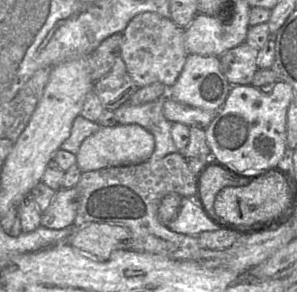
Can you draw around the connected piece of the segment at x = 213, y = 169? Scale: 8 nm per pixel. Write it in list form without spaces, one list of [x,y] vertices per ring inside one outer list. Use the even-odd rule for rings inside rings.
[[[215,163],[210,164],[202,174],[199,182],[199,199],[204,211],[222,228],[235,231],[235,225],[224,221],[214,211],[214,202],[218,192],[226,186],[244,186],[249,180],[234,174]]]

